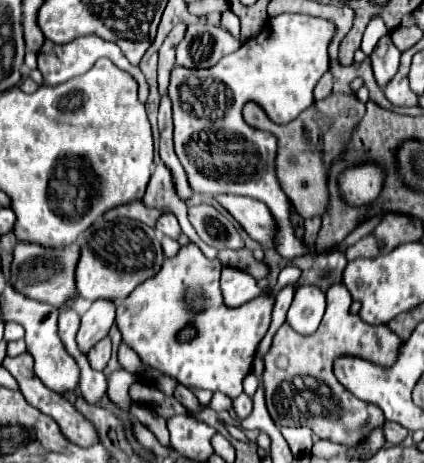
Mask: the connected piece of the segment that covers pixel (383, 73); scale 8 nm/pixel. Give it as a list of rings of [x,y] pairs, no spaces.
[[[391,37],[379,39],[375,51],[371,53],[373,73],[375,73],[379,87],[385,87],[389,83],[389,79],[393,79],[393,75],[399,69],[399,57],[401,57],[401,51],[393,45]]]

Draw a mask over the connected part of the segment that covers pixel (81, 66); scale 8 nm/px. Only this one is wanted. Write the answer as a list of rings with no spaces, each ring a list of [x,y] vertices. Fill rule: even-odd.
[[[91,35],[91,37],[75,39],[73,43],[67,43],[67,45],[57,45],[57,43],[49,41],[49,39],[45,39],[43,45],[41,45],[41,49],[37,51],[37,61],[39,61],[39,71],[41,71],[41,75],[43,75],[43,83],[45,83],[45,85],[51,85],[51,87],[53,87],[53,85],[61,85],[61,83],[65,83],[65,81],[69,81],[69,79],[73,79],[73,77],[83,75],[83,73],[89,71],[89,69],[95,65],[95,61],[101,59],[101,57],[109,57],[119,69],[131,73],[131,75],[137,79],[137,83],[139,83],[139,87],[141,87],[139,101],[145,103],[147,97],[149,97],[149,83],[145,81],[141,69],[135,67],[135,65],[131,65],[131,63],[127,61],[127,57],[121,53],[121,49],[119,49],[115,43],[103,41],[103,39],[99,39],[99,37],[93,37],[93,35]]]

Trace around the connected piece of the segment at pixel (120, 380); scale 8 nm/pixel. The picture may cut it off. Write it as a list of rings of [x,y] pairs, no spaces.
[[[115,371],[115,373],[111,373],[111,377],[107,381],[107,385],[109,385],[107,387],[107,393],[109,393],[111,401],[117,403],[123,409],[129,409],[131,399],[129,399],[129,393],[127,391],[129,391],[129,387],[135,381],[137,381],[137,377],[131,375],[131,373],[127,373],[127,371]]]

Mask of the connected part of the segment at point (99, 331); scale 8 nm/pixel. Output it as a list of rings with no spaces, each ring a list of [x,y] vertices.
[[[109,299],[93,301],[87,313],[81,317],[81,329],[77,333],[77,345],[83,353],[87,353],[97,341],[107,337],[111,325],[115,323],[117,303]]]

